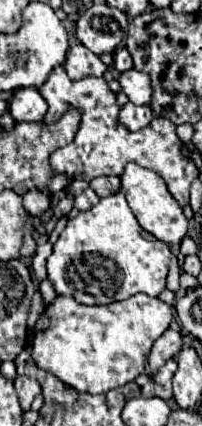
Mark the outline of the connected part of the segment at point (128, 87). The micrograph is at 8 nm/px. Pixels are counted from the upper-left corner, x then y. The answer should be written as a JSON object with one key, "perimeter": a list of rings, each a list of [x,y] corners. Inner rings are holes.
{"perimeter":[[[132,68],[132,70],[126,70],[126,72],[118,74],[118,84],[132,104],[142,106],[142,104],[150,102],[152,86],[150,86],[148,74],[142,74],[142,72]]]}

